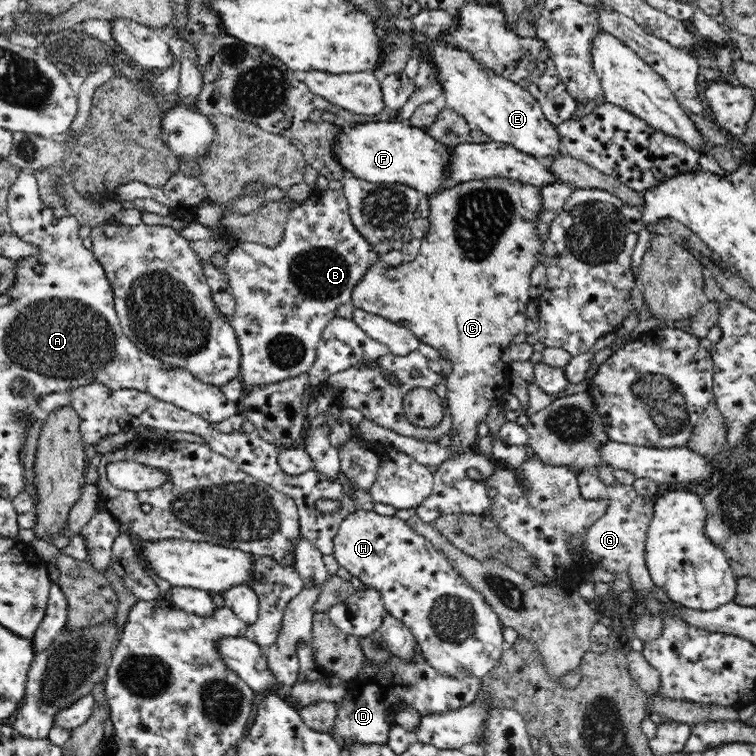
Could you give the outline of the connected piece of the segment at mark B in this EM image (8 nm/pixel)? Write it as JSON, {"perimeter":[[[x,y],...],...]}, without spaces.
{"perimeter":[[[317,189],[314,194],[304,203],[295,204],[291,208],[288,220],[283,232],[282,240],[278,244],[268,248],[267,246],[251,243],[239,242],[233,243],[229,254],[226,257],[225,272],[228,275],[229,285],[235,300],[234,316],[230,319],[233,329],[237,333],[237,341],[241,347],[241,366],[240,366],[240,381],[244,386],[245,391],[260,386],[268,386],[268,384],[276,384],[283,380],[294,378],[295,376],[307,373],[309,368],[314,364],[317,355],[318,342],[321,339],[322,332],[330,320],[335,315],[330,312],[335,312],[340,304],[346,304],[351,301],[353,288],[369,274],[370,268],[378,264],[380,254],[374,251],[374,246],[365,239],[358,229],[354,226],[351,216],[349,215],[349,203],[343,196],[342,191],[322,190]]]}

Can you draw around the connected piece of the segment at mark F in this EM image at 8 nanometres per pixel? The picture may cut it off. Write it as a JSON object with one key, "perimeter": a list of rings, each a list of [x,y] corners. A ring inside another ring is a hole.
{"perimeter":[[[398,119],[356,124],[348,132],[336,134],[334,155],[347,175],[372,183],[405,184],[424,195],[437,195],[452,186],[451,148],[434,140],[424,129]]]}

